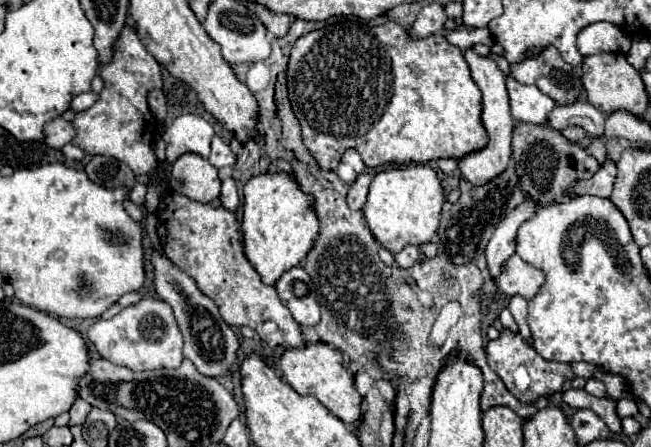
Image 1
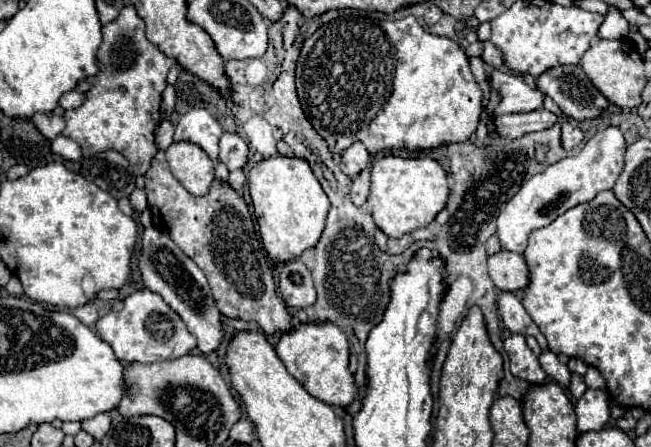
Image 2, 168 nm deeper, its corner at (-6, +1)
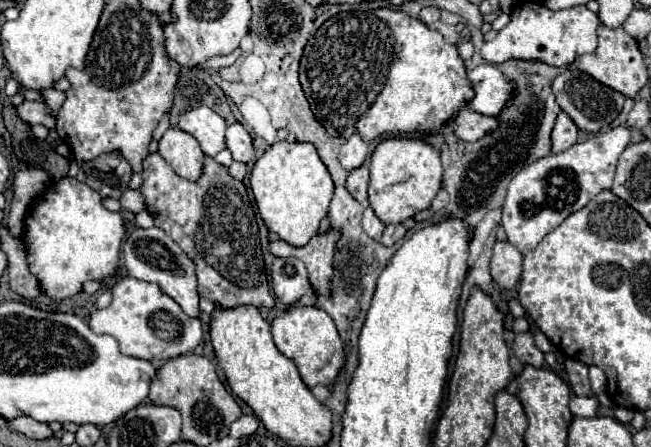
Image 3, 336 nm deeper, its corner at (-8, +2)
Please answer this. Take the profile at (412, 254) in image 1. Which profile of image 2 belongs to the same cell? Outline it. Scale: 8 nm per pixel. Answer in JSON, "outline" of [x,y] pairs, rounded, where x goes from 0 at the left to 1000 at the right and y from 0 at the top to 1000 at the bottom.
{"outline":[[[619,526],[616,535],[598,530],[598,539],[594,539],[594,566],[598,566],[598,570],[613,570],[613,566],[619,566],[631,544],[634,544],[634,530],[631,530],[631,526]]]}

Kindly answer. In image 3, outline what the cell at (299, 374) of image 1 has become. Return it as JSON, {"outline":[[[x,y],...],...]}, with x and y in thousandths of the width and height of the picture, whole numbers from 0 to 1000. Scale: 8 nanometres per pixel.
{"outline":[[[450,685],[441,694],[435,711],[422,711],[416,725],[416,747],[422,761],[422,774],[453,810],[462,850],[481,868],[487,859],[496,859],[502,868],[512,864],[521,828],[530,810],[530,779],[527,761],[508,716],[508,707],[487,689],[487,685]]]}

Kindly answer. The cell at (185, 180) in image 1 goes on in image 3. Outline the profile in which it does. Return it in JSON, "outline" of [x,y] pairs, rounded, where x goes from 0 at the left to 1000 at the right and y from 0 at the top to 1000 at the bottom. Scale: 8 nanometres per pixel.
{"outline":[[[260,286],[244,313],[244,345],[269,380],[272,394],[293,407],[303,407],[309,398],[315,345],[293,300],[275,286]]]}

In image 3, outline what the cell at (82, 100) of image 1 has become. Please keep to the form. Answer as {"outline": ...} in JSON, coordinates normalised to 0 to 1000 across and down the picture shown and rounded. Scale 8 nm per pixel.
{"outline":[[[75,197],[75,201],[69,201],[66,206],[66,219],[69,219],[69,237],[75,242],[75,251],[81,251],[81,255],[88,255],[91,251],[91,242],[97,237],[97,228],[100,228],[100,206],[94,206],[94,201],[84,201],[84,197]]]}

